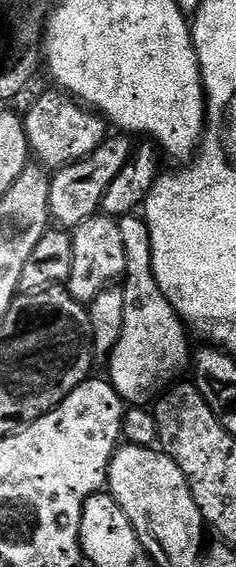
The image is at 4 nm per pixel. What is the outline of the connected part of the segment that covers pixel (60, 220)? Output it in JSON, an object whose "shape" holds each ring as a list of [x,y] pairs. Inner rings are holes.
{"shape":[[[112,134],[86,158],[74,162],[65,168],[57,168],[50,176],[50,214],[52,220],[65,230],[74,230],[86,218],[100,212],[102,194],[106,194],[106,186],[118,178],[118,174],[126,166],[134,151],[134,144],[127,135]]]}

